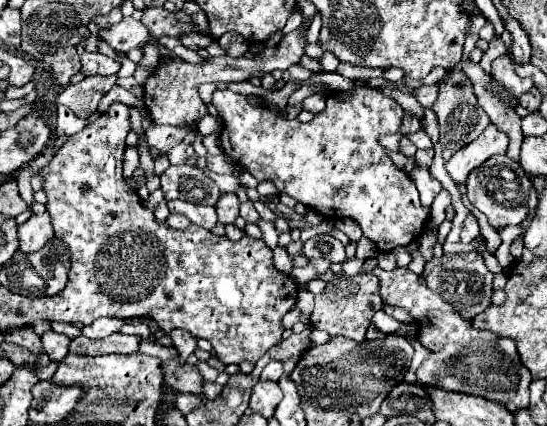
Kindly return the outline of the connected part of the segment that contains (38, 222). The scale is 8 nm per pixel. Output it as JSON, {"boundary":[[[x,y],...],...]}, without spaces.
{"boundary":[[[49,212],[31,216],[25,224],[19,226],[19,250],[23,252],[37,252],[47,244],[47,240],[53,238],[53,226]]]}

